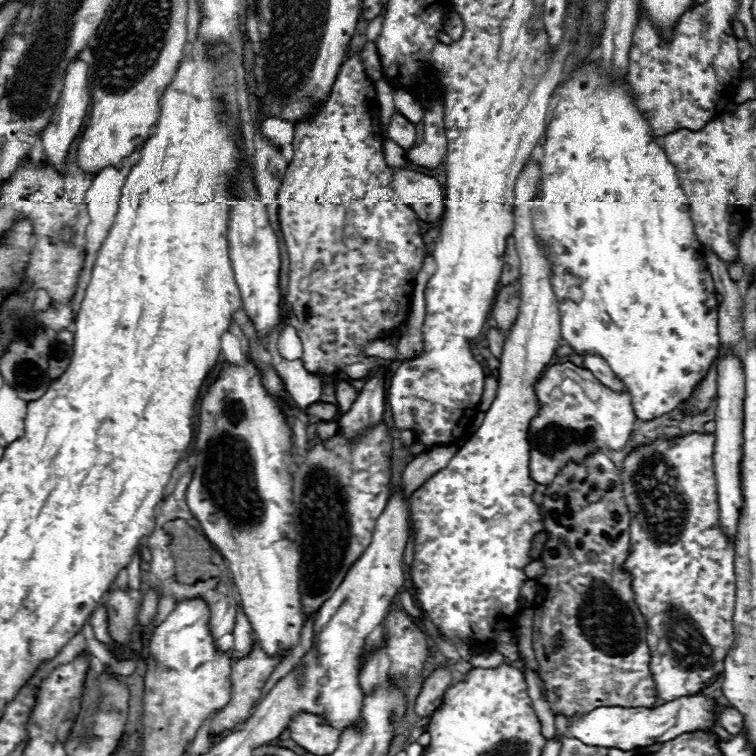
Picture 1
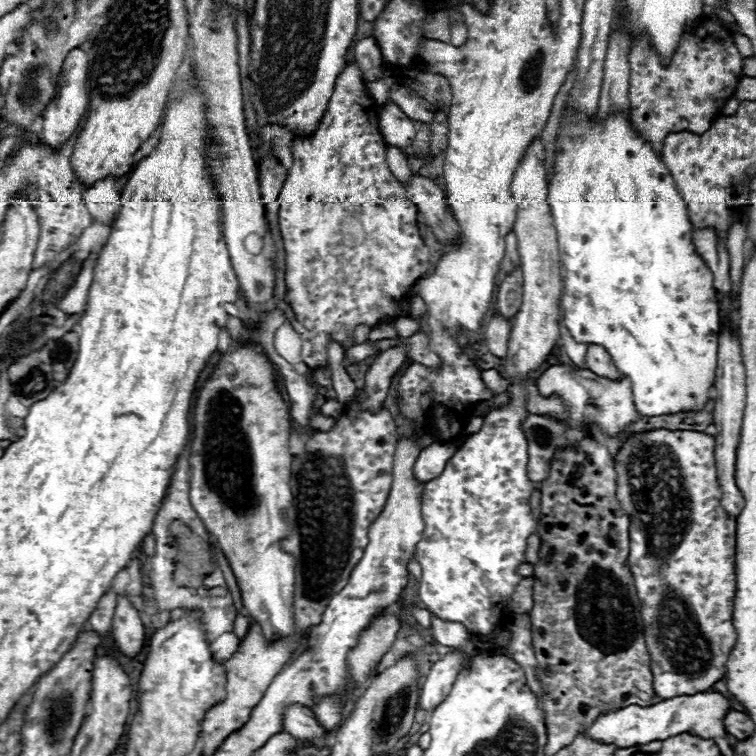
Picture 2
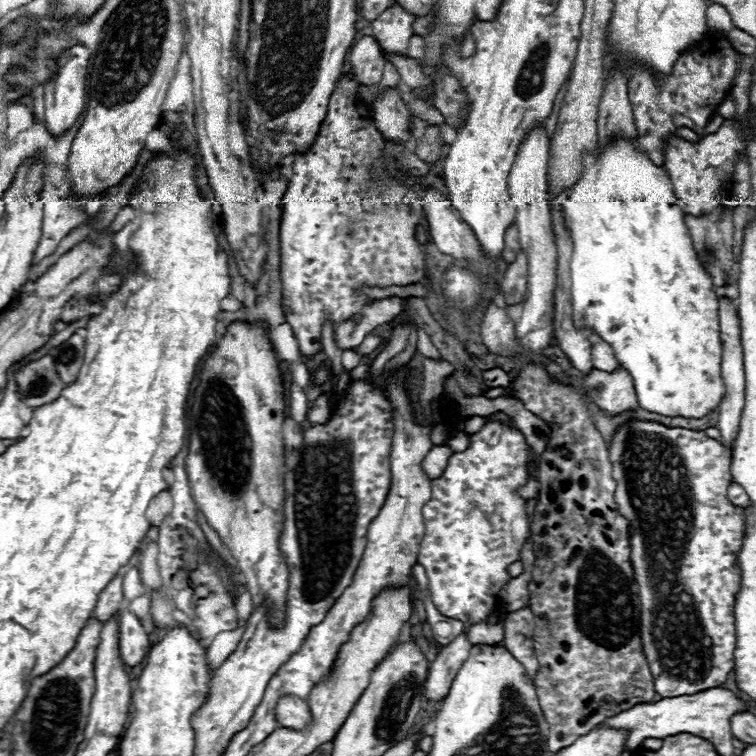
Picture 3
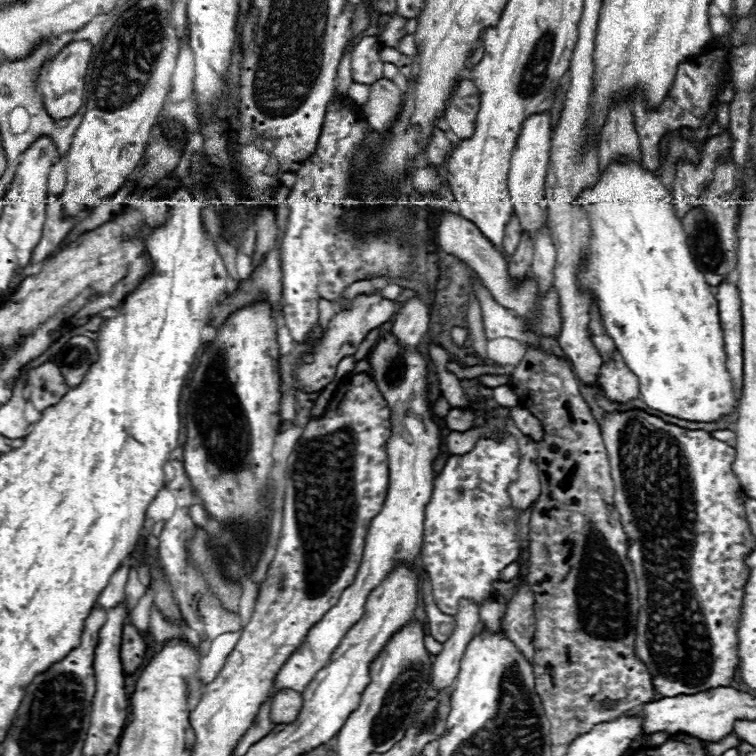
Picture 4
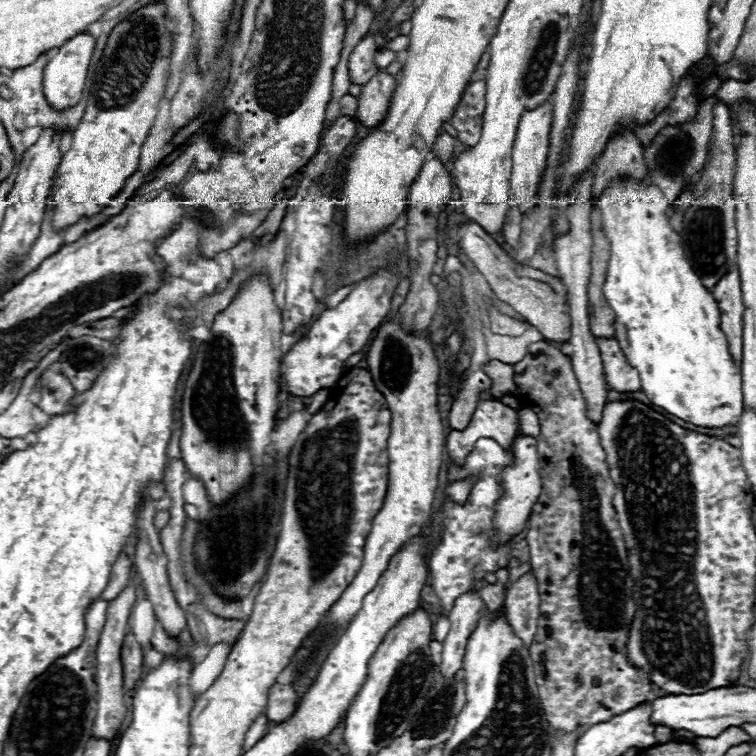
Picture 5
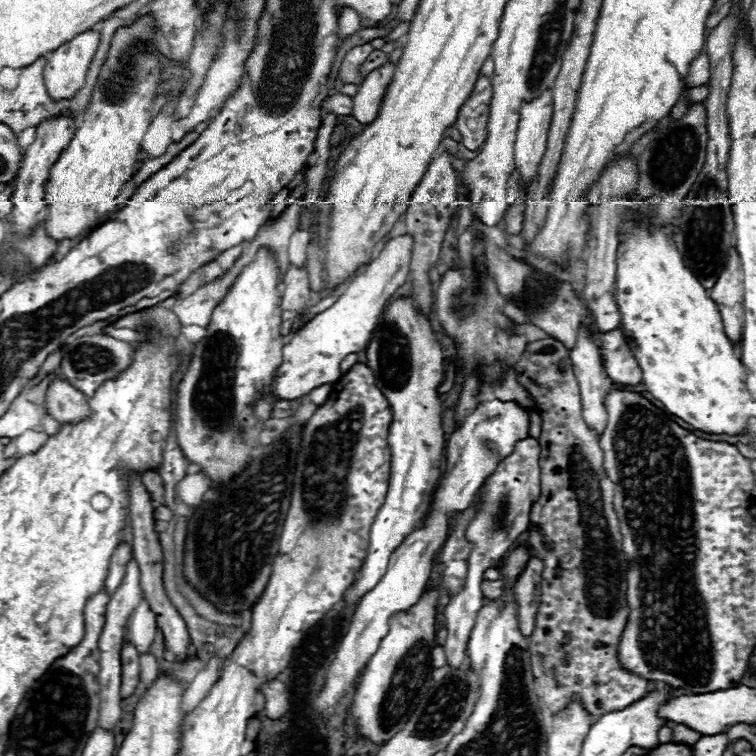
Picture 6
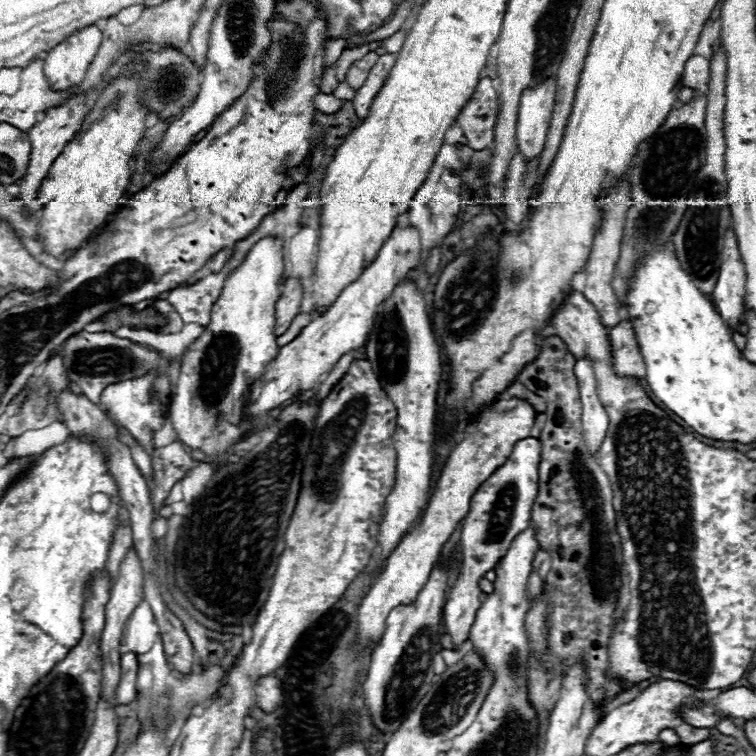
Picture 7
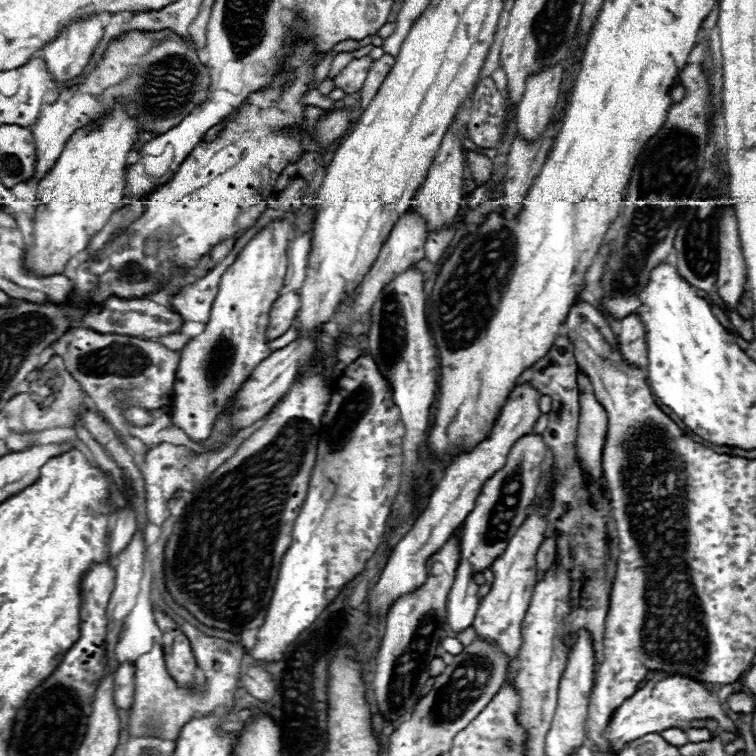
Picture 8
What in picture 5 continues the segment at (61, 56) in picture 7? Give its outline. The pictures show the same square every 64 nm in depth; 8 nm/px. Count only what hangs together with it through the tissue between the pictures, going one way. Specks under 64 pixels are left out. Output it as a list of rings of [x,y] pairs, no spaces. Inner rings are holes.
[[[78,34],[78,36],[70,38],[66,44],[62,44],[54,52],[54,56],[48,60],[48,64],[44,68],[42,86],[44,86],[44,96],[52,108],[64,110],[68,106],[74,106],[82,98],[82,90],[84,90],[90,58],[94,54],[94,46],[96,46],[96,38],[92,34]]]

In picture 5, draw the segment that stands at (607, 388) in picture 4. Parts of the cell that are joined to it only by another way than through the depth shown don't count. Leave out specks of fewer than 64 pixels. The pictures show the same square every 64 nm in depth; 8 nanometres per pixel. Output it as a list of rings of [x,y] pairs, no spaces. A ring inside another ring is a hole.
[[[600,338],[598,340],[600,352],[602,352],[602,362],[604,362],[604,372],[606,372],[606,382],[612,386],[616,392],[634,392],[640,390],[640,376],[634,366],[624,358],[624,352],[620,350],[620,344],[616,338]]]

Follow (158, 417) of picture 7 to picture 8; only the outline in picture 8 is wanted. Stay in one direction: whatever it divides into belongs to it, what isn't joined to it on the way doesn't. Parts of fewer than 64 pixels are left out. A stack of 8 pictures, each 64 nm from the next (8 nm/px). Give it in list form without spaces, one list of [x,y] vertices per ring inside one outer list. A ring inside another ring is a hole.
[[[128,408],[126,420],[130,420],[134,426],[146,426],[152,422],[152,416],[144,408]]]

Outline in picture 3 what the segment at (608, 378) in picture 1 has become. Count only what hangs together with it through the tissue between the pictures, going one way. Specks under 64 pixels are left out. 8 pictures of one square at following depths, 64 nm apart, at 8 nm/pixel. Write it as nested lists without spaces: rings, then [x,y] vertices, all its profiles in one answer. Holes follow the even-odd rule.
[[[594,332],[588,334],[588,340],[590,340],[590,346],[592,346],[592,362],[594,362],[594,368],[612,372],[612,370],[618,366],[612,346],[608,346],[608,342],[604,342],[604,340],[602,340],[598,334],[594,334]]]

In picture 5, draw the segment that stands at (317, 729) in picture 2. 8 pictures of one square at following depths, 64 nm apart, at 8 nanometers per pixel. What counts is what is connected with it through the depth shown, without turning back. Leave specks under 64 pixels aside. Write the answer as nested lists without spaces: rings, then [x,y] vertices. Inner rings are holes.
[[[276,682],[268,690],[268,706],[264,714],[272,722],[282,722],[294,712],[294,704],[296,704],[296,692],[292,690],[292,686]]]

